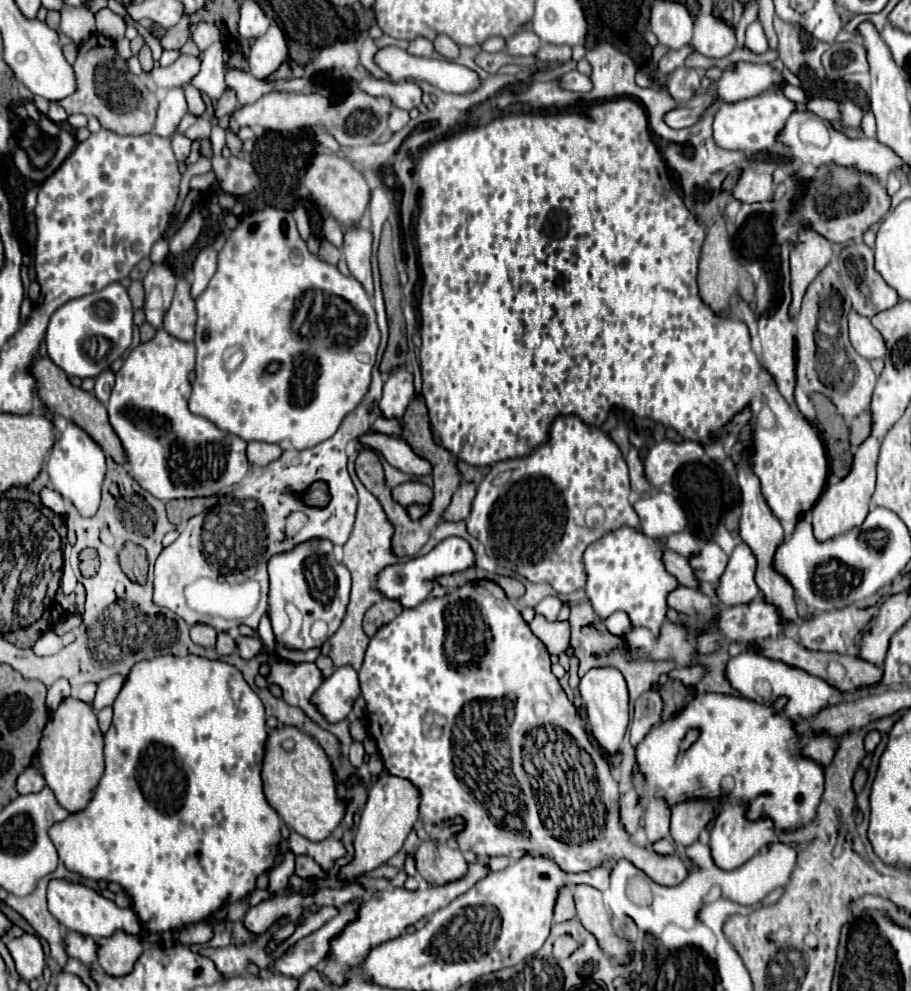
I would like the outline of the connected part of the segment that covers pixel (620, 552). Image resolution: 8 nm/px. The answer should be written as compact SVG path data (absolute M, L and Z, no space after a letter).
M620 527L612 533L606 533L586 549L586 593L600 621L614 611L626 611L634 625L648 627L654 635L658 635L658 629L666 619L666 595L678 585L674 577L666 573L660 561L660 551L658 539L650 539L632 527Z

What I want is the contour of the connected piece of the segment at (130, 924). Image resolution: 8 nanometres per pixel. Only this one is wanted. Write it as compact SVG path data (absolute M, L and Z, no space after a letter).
M52 879L48 883L48 909L66 929L90 937L108 937L118 929L124 929L126 933L138 933L142 929L138 915L130 907L120 909L114 901L108 901L94 889L66 879Z

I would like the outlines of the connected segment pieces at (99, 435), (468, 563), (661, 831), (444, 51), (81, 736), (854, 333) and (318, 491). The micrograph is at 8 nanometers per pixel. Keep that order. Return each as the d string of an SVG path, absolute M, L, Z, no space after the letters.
M48 357L46 359L36 359L36 363L32 365L32 373L34 377L42 383L42 389L40 389L40 399L46 403L46 407L50 411L54 411L56 415L64 415L66 419L74 421L78 427L82 427L102 449L104 453L108 453L114 461L124 461L124 451L122 451L122 445L116 437L116 433L112 431L110 423L108 423L108 415L106 415L106 409L104 405L94 397L94 393L90 391L84 391L84 389L78 389L74 387L66 373L62 373L62 369L58 369Z
M448 537L446 541L436 545L428 555L414 557L406 563L386 567L378 575L376 587L382 591L382 595L386 595L390 599L398 599L402 603L402 607L418 607L422 601L428 599L428 595L434 589L438 577L458 573L458 571L464 571L464 569L474 567L474 565L476 565L476 553L468 545L468 541L464 541L460 537Z
M654 797L648 803L648 807L650 809L646 809L644 829L646 829L650 843L654 843L654 841L666 837L670 831L670 805L664 797Z
M438 35L434 39L434 49L436 49L436 53L440 53L442 57L446 57L450 61L458 57L458 45L450 37L446 37L446 35Z
M76 697L62 699L58 709L52 711L48 725L44 727L38 757L40 757L48 787L54 789L58 803L66 807L70 813L80 811L88 805L92 791L98 785L98 779L102 777L102 771L104 771L102 745L104 741L102 741L102 733L98 729L98 721L92 705Z
M850 311L850 315L848 315L848 331L850 331L852 347L862 357L878 359L878 357L886 355L886 345L884 345L880 333L872 327L868 317L858 315L856 311Z
M312 485L310 491L308 491L306 497L304 497L304 501L306 501L308 505L326 505L328 499L330 499L330 497L328 497L328 493L326 493L326 485Z

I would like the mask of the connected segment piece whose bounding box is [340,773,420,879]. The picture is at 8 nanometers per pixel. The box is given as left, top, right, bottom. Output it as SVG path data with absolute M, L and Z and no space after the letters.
M382 773L378 781L370 785L368 801L362 809L362 819L354 839L356 859L348 867L344 867L340 875L344 879L352 879L360 873L372 871L378 865L386 863L392 855L396 855L402 849L408 833L416 829L418 821L420 821L420 789L408 779Z

